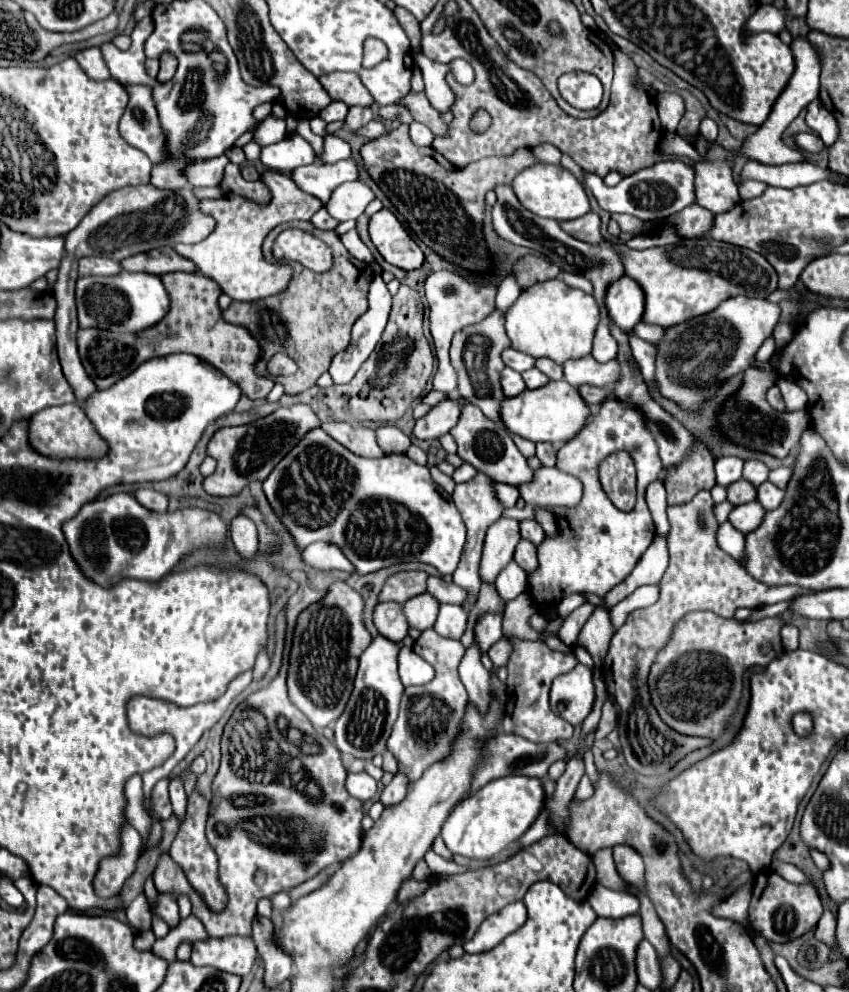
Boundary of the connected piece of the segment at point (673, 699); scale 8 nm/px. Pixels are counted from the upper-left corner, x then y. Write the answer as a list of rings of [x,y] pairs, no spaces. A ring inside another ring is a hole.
[[[713,612],[687,614],[651,666],[649,692],[659,716],[679,734],[719,738],[729,728],[741,700],[743,674],[753,666],[767,666],[777,656],[775,642],[783,624],[779,616],[739,622]]]

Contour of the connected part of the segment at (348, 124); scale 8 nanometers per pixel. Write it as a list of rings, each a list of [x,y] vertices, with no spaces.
[[[353,106],[349,108],[349,114],[345,118],[345,128],[355,132],[357,128],[365,126],[369,120],[373,120],[373,110],[371,108],[361,108],[361,106]]]

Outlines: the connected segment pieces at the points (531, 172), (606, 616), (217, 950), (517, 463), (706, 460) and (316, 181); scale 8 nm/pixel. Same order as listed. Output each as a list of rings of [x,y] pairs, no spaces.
[[[543,162],[533,164],[515,176],[511,186],[517,198],[523,202],[523,206],[543,218],[553,218],[557,222],[563,222],[585,216],[589,212],[589,200],[583,190],[583,184],[567,168],[559,164],[543,164]]]
[[[597,608],[591,618],[585,622],[583,630],[579,632],[577,640],[575,640],[575,648],[585,648],[591,658],[595,660],[597,666],[603,664],[603,658],[607,656],[609,650],[609,642],[615,634],[615,626],[611,624],[611,612]]]
[[[227,936],[227,938],[209,938],[205,942],[195,942],[191,948],[193,966],[211,966],[229,974],[245,976],[251,972],[257,958],[257,948],[253,938]]]
[[[463,404],[461,418],[459,418],[457,426],[451,430],[451,434],[459,446],[457,454],[465,462],[475,466],[477,470],[491,476],[495,482],[511,484],[511,486],[521,486],[523,482],[531,482],[533,470],[527,466],[527,458],[523,458],[523,454],[517,450],[511,436],[503,428],[499,428],[495,422],[491,422],[477,406]]]
[[[695,444],[691,458],[687,458],[677,468],[665,470],[667,504],[689,502],[697,492],[711,490],[715,486],[715,458],[705,444]]]
[[[347,158],[343,162],[337,162],[337,164],[319,164],[319,162],[313,162],[309,166],[301,166],[293,172],[293,180],[295,184],[317,196],[323,204],[329,200],[331,192],[347,182],[347,180],[357,180],[359,178],[359,164],[353,160],[353,158]]]

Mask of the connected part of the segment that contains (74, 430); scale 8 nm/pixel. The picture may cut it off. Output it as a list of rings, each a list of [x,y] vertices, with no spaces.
[[[63,404],[33,414],[29,420],[29,440],[31,448],[47,458],[103,458],[107,454],[107,442],[99,436],[79,404]]]

